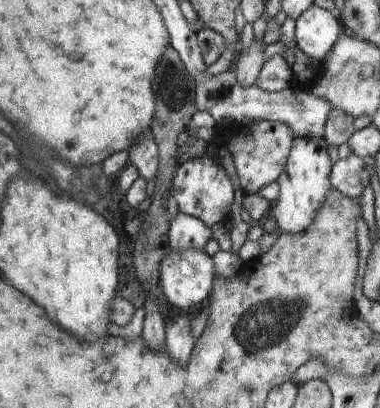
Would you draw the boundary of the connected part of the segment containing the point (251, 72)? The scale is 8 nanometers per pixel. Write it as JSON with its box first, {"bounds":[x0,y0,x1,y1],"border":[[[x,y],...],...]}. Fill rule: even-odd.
{"bounds":[233,41,266,87],"border":[[[253,41],[249,48],[243,49],[233,66],[237,81],[241,87],[251,87],[257,81],[262,65],[266,61],[265,43]]]}

